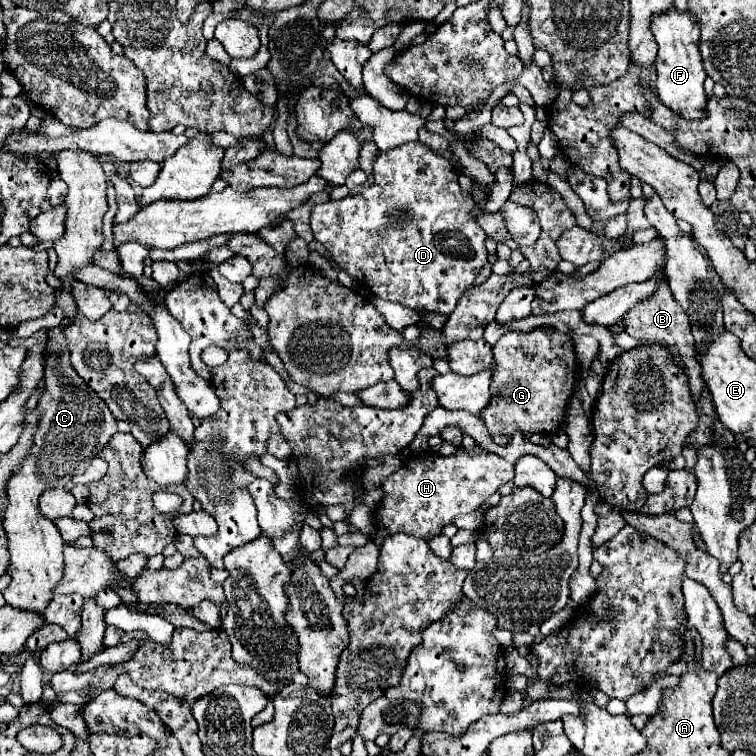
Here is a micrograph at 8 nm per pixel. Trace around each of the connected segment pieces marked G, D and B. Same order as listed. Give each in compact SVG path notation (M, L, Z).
M550 327L550 331L534 329L532 333L508 331L494 345L494 361L496 361L496 369L492 375L492 381L494 381L492 399L486 405L486 409L480 413L480 417L486 421L486 427L492 439L498 445L508 445L516 431L542 433L542 435L550 435L558 431L564 423L566 403L574 393L576 381L580 381L580 367L574 351L574 341L570 339L570 335L558 331L556 327Z
M410 141L396 149L380 151L374 159L374 185L362 193L338 201L314 205L310 227L332 255L332 259L374 295L402 303L416 311L434 311L450 315L466 291L488 263L484 247L486 233L472 217L476 207L472 195L458 183L458 173L444 157L432 153L424 143Z
M662 281L658 291L644 303L636 305L634 309L630 309L626 313L626 319L624 319L624 329L628 335L636 337L636 339L652 339L652 341L658 341L658 343L664 343L670 353L680 361L684 363L684 369L688 373L688 379L690 379L690 391L692 391L692 399L698 399L700 397L700 387L702 387L702 377L700 377L700 363L696 361L696 353L694 353L694 337L690 333L690 321L688 321L688 315L684 313L684 309L680 307L680 303L674 301L670 289L668 289L668 283Z

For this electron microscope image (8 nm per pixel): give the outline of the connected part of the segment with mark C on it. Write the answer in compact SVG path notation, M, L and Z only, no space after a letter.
M64 327L48 329L44 353L44 387L36 409L40 409L40 425L20 469L12 473L6 485L8 507L4 513L4 531L8 537L8 575L12 581L4 589L4 599L12 607L42 615L48 603L54 599L54 587L64 575L64 541L56 525L40 515L40 493L50 487L64 487L74 475L84 473L90 461L98 457L100 449L108 443L108 437L116 433L116 419L108 405L86 385L86 381L74 371L70 363Z

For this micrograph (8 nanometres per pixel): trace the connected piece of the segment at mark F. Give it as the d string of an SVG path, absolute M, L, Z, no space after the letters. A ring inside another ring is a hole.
M676 7L668 9L668 13L662 13L660 17L652 19L652 33L658 43L658 57L656 57L656 89L658 97L664 105L668 105L672 111L678 111L684 119L700 119L704 117L704 105L706 105L706 93L704 93L704 67L702 57L698 49L700 41L700 23L692 17L692 13L678 11Z

